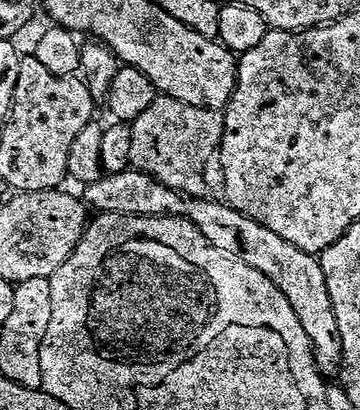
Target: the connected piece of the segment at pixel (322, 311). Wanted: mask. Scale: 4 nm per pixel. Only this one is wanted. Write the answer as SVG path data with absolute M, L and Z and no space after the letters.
M129 168L113 174L101 173L98 180L87 183L83 187L82 197L93 211L109 216L135 216L137 218L185 218L191 226L198 228L202 236L221 256L235 258L241 266L258 268L262 276L273 282L290 300L290 308L294 308L294 316L298 316L298 324L306 331L306 340L312 345L312 355L316 357L316 365L325 376L341 373L344 364L342 340L338 336L338 316L334 316L334 304L330 304L330 292L326 292L326 276L322 276L322 264L317 255L302 252L290 244L290 240L282 240L270 232L270 228L258 224L250 216L238 212L227 202L216 198L195 198L195 193L175 190L162 184L145 170Z

